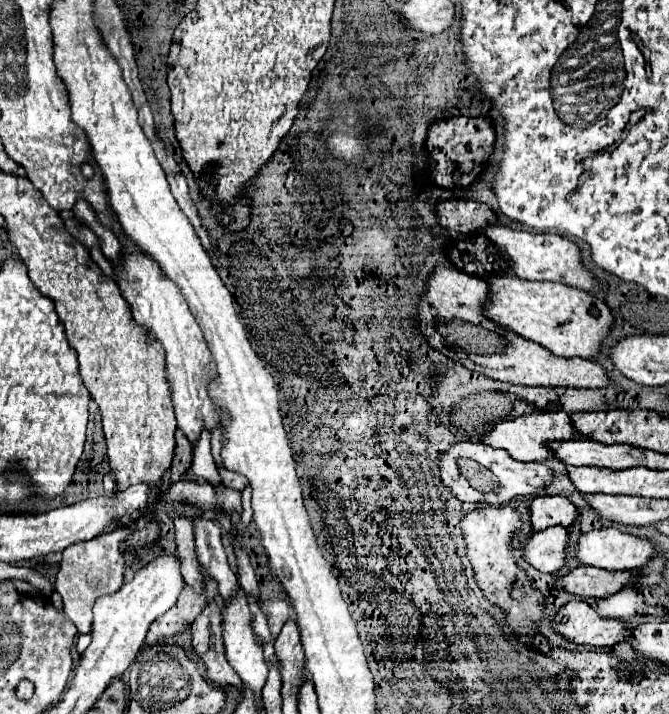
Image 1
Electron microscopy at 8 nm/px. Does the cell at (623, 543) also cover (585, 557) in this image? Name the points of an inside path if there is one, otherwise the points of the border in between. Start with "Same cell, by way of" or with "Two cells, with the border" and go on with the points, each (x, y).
Same cell, by way of (606, 546)

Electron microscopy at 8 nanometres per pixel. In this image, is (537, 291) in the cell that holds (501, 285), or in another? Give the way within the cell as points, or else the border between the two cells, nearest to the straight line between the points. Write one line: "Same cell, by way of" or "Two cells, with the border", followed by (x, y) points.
Same cell, by way of (517, 286)

